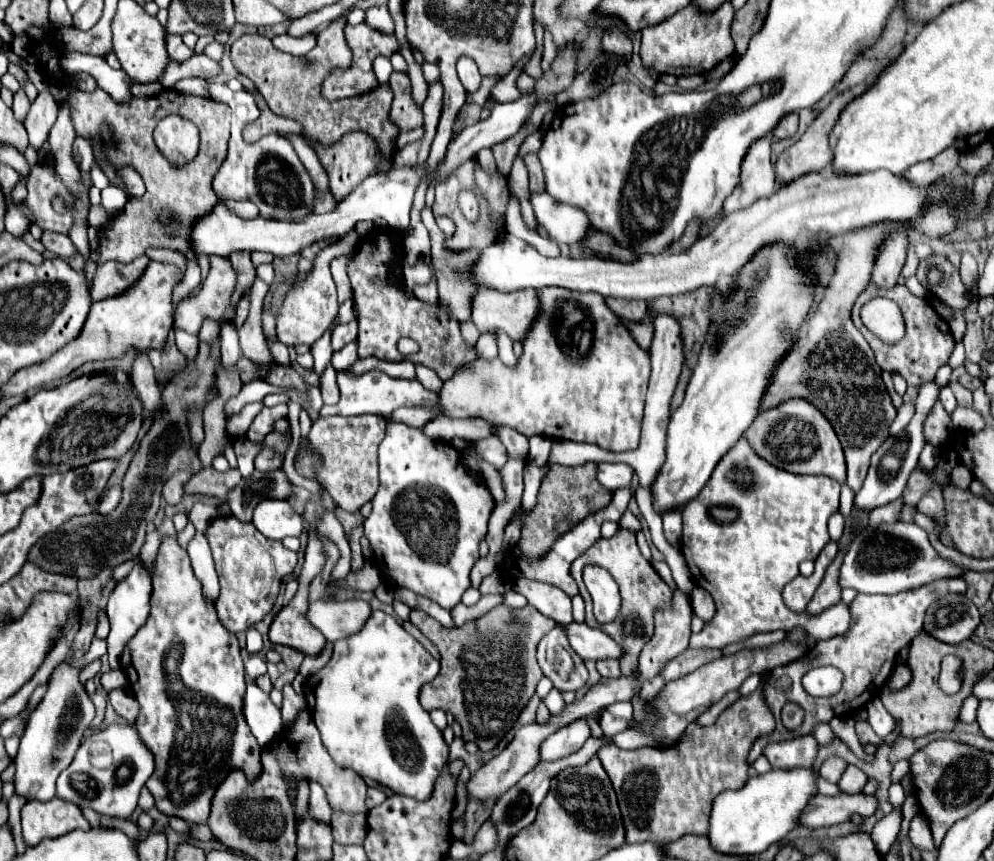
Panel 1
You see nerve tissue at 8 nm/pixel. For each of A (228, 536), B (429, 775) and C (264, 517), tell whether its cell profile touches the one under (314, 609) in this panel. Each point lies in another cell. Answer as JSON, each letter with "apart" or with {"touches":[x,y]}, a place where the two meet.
{"A":"apart","B":{"touches":[357,630]},"C":"apart"}

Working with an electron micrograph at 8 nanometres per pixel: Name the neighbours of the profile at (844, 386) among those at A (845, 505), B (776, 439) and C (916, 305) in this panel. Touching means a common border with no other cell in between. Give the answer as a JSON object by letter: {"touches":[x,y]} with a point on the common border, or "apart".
{"A":{"touches":[851,488]},"B":{"touches":[828,422]},"C":{"touches":[861,332]}}

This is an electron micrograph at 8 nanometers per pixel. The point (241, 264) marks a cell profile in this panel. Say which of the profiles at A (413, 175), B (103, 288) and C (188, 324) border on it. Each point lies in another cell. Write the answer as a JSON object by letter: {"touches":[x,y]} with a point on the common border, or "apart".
{"A":{"touches":[239,251]},"B":"apart","C":{"touches":[236,280]}}

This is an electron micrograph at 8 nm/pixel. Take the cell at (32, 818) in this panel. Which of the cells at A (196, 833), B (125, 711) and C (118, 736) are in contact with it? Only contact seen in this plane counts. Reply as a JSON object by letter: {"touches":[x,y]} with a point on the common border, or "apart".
{"A":"apart","B":"apart","C":{"touches":[68,801]}}

